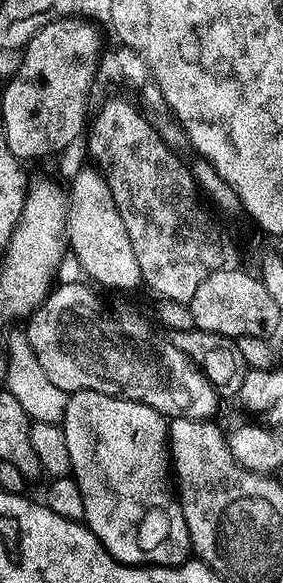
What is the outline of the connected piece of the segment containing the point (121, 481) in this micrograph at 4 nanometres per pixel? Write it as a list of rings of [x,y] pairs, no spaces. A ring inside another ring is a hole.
[[[81,391],[80,393],[70,394],[67,399],[62,427],[65,443],[69,447],[69,459],[71,460],[70,476],[75,478],[77,487],[81,487],[81,499],[85,499],[83,521],[87,528],[90,529],[91,534],[105,547],[107,554],[114,557],[117,561],[122,561],[125,565],[165,565],[174,567],[182,565],[193,553],[189,531],[185,527],[185,515],[181,511],[176,494],[173,492],[173,481],[169,476],[168,424],[168,418],[158,413],[153,407],[149,407],[145,403],[130,401],[124,397],[110,397],[97,391]]]

